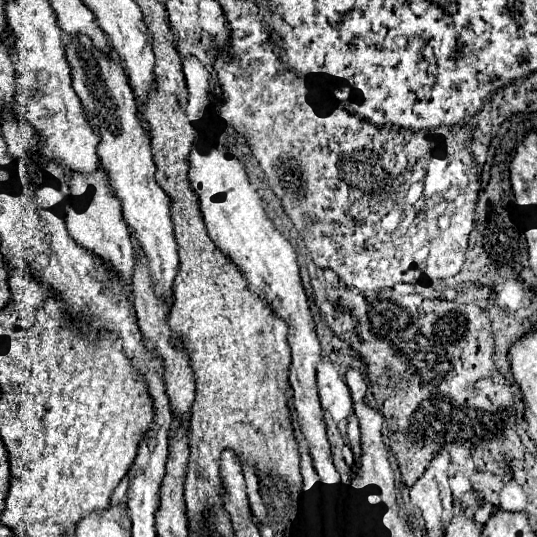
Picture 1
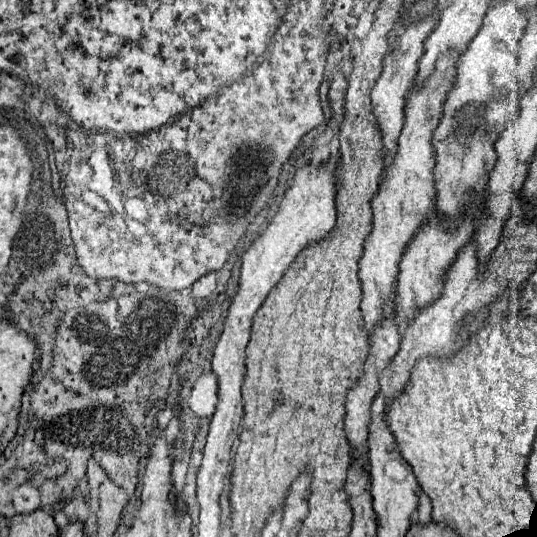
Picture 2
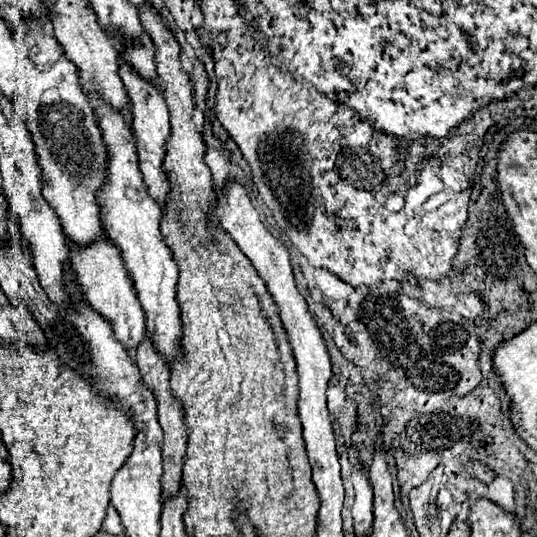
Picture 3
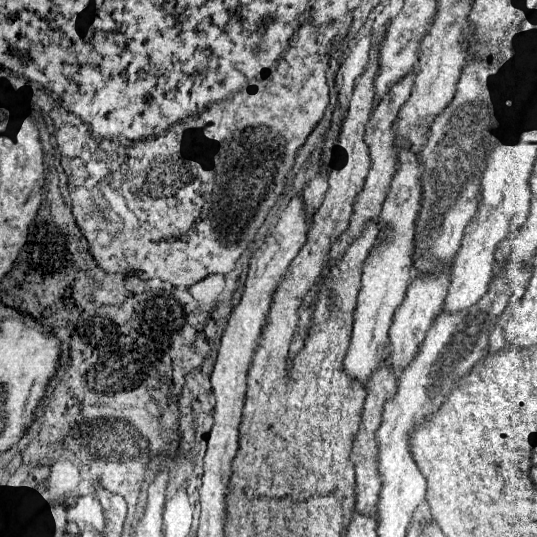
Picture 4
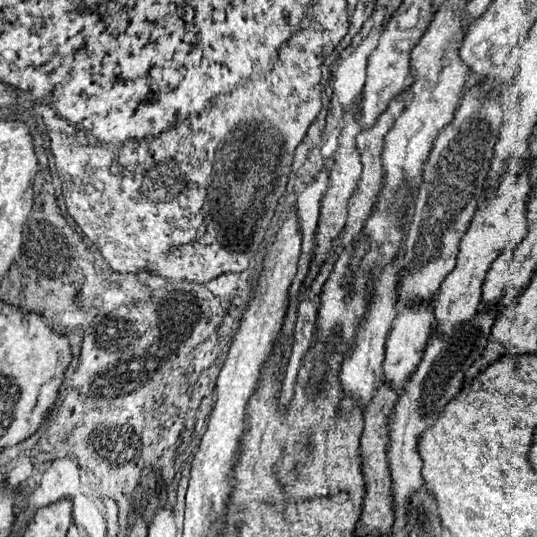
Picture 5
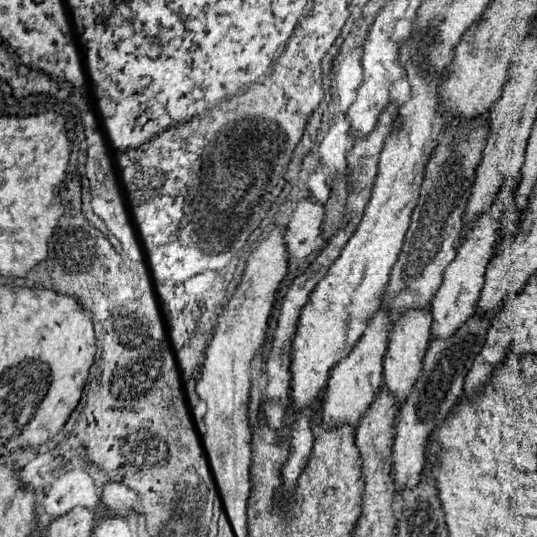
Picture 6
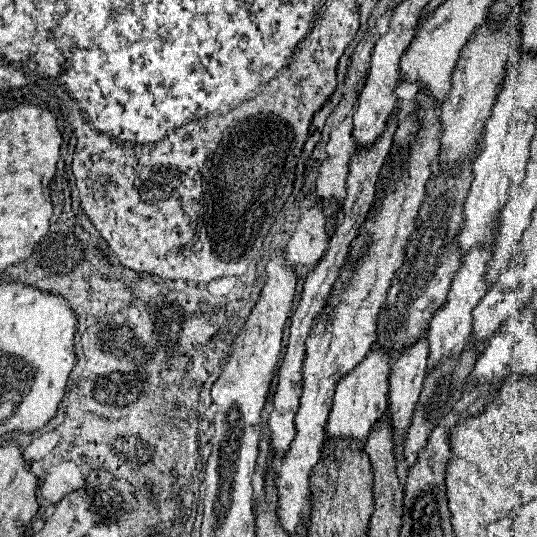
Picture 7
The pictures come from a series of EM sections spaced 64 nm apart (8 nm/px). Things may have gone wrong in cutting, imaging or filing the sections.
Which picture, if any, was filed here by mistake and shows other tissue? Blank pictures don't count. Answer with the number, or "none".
none

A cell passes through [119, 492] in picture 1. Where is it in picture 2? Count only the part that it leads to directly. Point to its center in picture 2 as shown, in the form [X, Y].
[425, 509]

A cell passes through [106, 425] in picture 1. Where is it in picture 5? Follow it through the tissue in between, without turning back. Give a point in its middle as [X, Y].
[474, 455]

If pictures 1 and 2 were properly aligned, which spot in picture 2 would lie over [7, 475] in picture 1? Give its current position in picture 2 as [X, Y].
[529, 475]

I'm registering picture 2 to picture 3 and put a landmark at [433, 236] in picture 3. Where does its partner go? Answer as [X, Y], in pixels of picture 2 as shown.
[103, 237]

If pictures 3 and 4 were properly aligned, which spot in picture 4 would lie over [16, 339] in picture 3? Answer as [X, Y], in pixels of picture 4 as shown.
[519, 327]

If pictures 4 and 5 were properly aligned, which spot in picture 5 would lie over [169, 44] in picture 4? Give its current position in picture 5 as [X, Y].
[167, 34]

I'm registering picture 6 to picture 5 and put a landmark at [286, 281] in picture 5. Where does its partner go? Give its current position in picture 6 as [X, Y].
[269, 279]

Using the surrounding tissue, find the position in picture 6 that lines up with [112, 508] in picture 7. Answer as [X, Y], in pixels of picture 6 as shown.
[127, 513]

